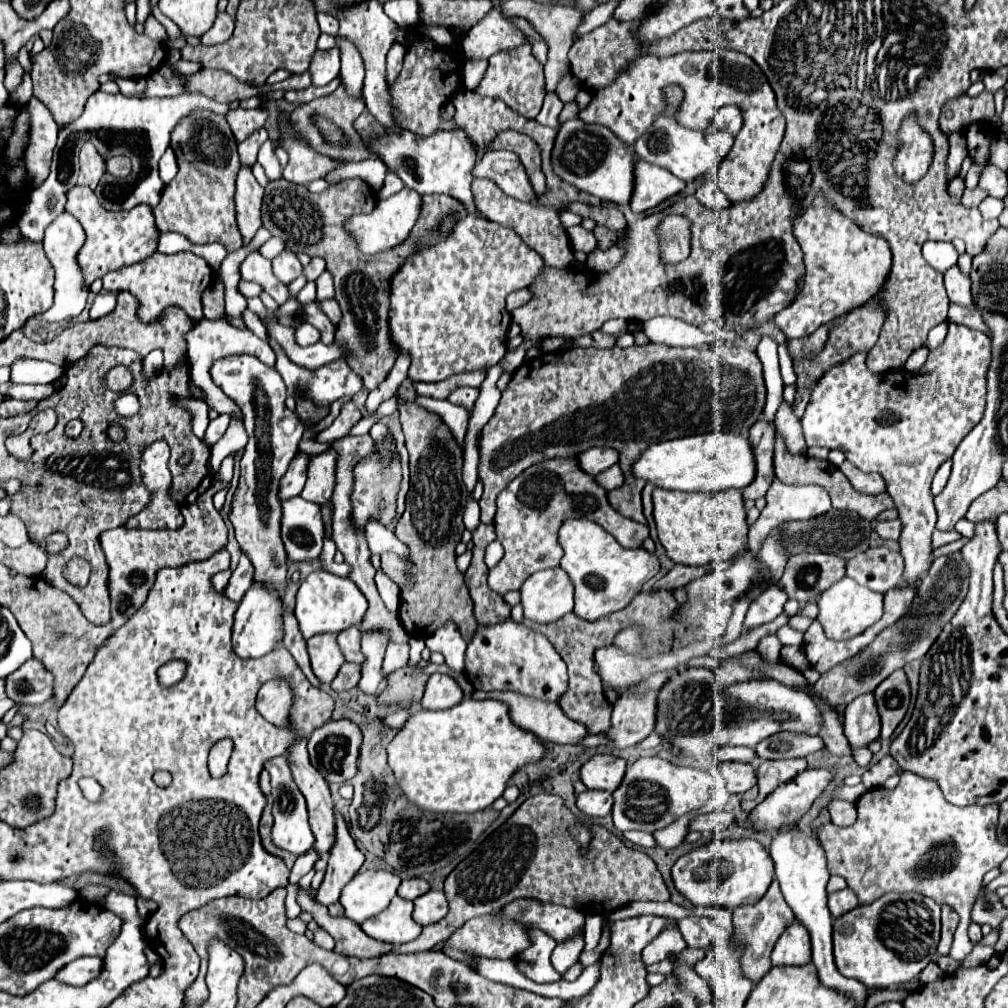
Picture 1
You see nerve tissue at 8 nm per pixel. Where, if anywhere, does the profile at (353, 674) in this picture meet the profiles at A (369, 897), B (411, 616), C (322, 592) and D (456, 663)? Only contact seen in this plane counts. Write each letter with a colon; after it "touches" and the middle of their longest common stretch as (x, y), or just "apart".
A: apart
B: apart
C: apart
D: apart

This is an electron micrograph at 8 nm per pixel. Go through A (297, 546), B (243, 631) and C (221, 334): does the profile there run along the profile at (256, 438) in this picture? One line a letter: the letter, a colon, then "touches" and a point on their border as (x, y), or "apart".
A: touches (280, 533)
B: touches (269, 590)
C: touches (221, 388)

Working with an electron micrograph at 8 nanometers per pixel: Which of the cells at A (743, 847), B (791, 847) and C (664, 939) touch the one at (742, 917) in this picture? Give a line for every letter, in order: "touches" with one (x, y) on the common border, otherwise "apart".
A: touches (757, 900)
B: touches (785, 899)
C: apart

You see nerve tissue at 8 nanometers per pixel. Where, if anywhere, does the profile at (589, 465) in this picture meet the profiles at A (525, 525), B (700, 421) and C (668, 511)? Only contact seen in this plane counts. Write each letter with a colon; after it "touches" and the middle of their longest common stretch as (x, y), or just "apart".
A: touches (584, 469)
B: touches (602, 446)
C: apart

